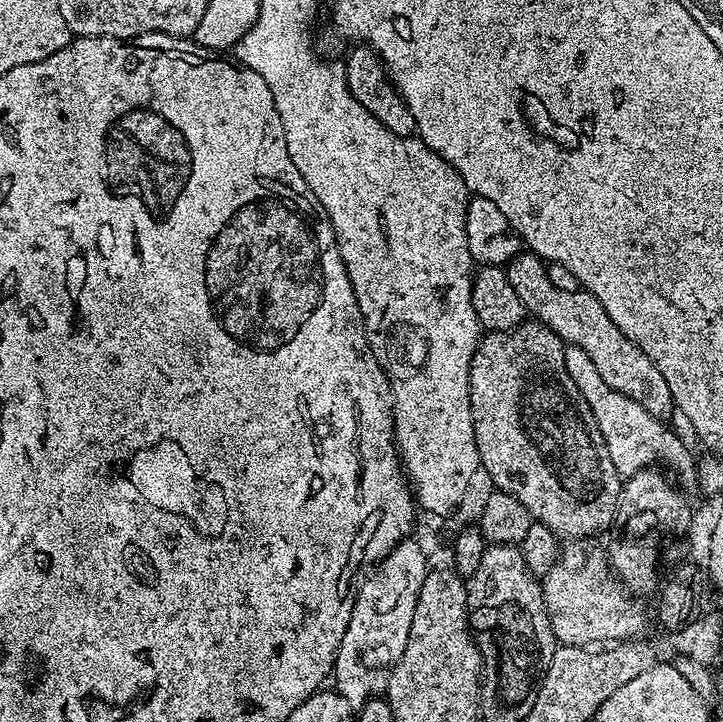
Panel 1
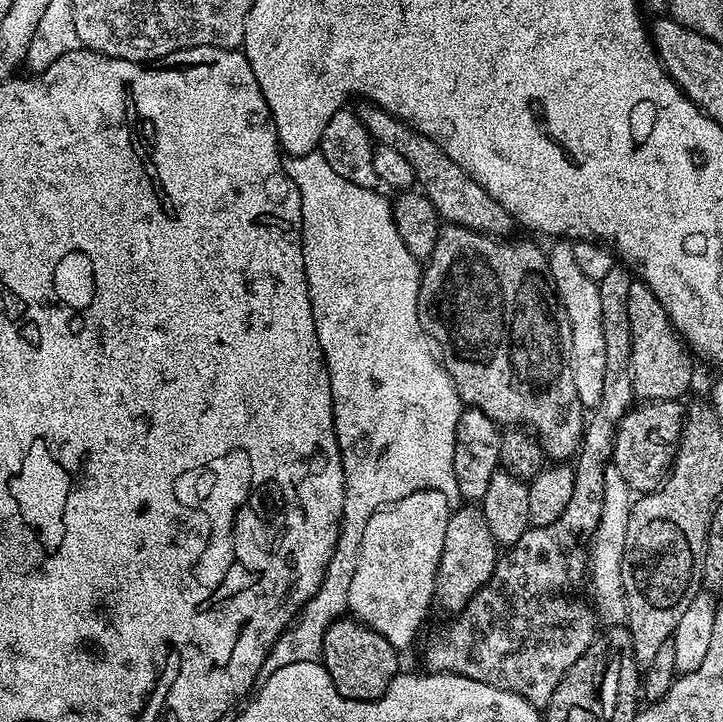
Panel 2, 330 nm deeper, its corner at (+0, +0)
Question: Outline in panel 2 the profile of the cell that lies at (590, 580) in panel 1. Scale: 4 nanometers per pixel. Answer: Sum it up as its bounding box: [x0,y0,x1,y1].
[589,464,632,624]

